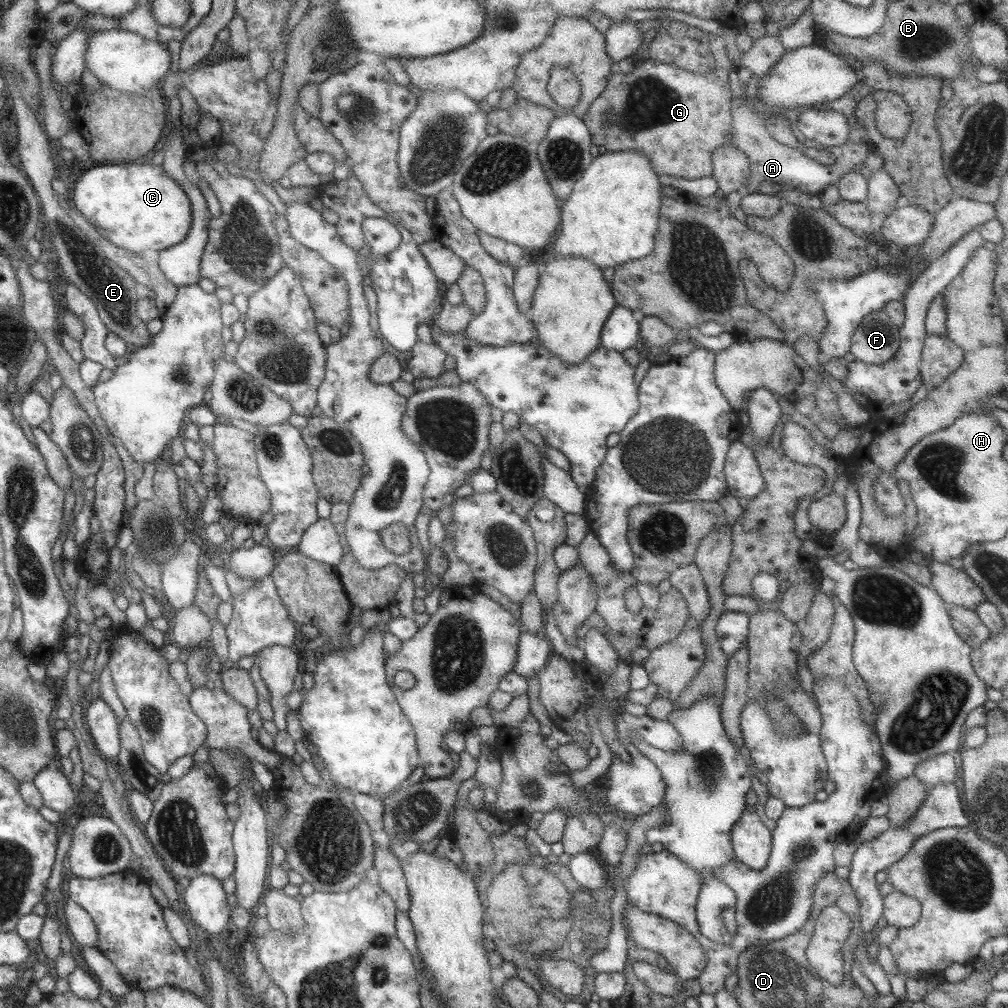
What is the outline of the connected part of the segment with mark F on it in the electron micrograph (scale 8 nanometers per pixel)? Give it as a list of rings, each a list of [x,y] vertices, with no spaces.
[[[882,310],[867,314],[850,336],[850,352],[870,366],[891,360],[899,347],[899,330]]]

